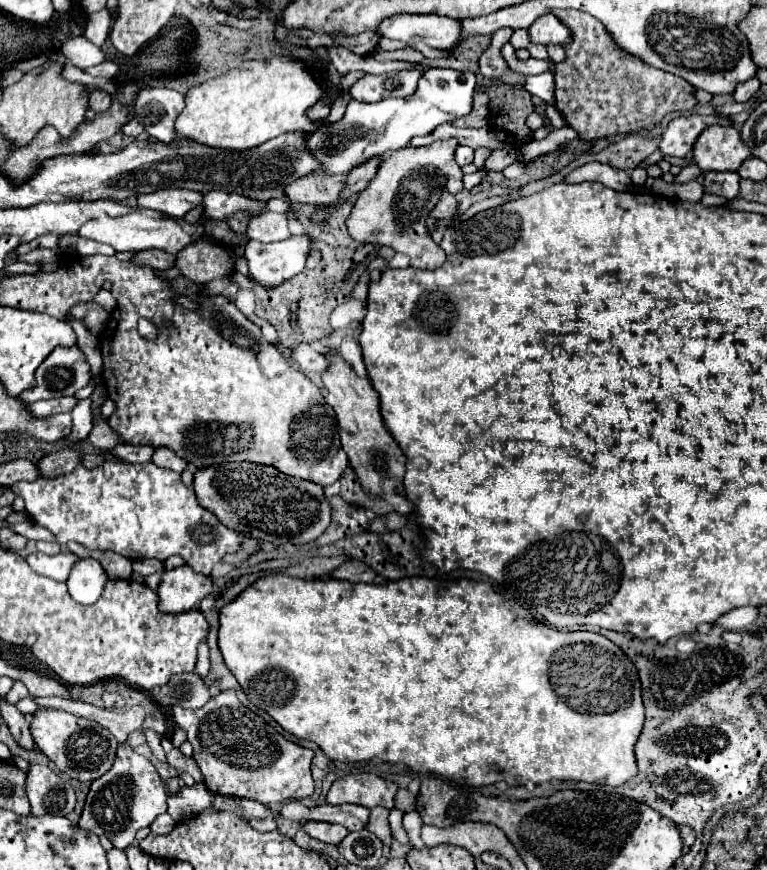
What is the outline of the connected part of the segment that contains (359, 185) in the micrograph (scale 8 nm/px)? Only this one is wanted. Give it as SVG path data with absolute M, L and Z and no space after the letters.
M371 158L369 162L365 162L365 166L357 166L357 170L351 170L347 178L347 188L341 194L339 202L347 200L353 192L361 192L371 182L371 178L375 178L379 164L381 164L381 158Z

